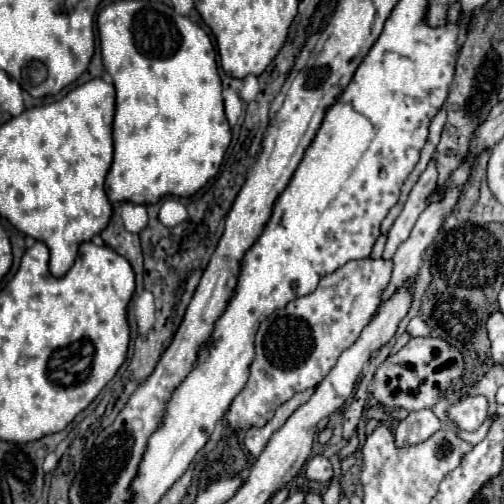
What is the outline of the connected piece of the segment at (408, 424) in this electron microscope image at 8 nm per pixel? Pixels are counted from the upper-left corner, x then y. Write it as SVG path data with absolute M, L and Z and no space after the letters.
M429 408L413 410L413 412L409 412L409 416L403 422L397 424L397 428L395 428L395 444L399 448L421 444L431 434L435 434L439 428L441 428L441 422Z

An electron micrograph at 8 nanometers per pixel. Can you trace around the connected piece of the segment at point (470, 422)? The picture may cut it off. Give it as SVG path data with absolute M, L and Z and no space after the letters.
M481 394L461 396L455 404L451 404L451 408L447 410L447 416L455 428L475 432L489 416L487 408L489 408L487 398Z

